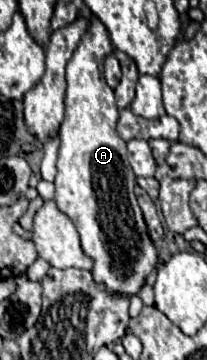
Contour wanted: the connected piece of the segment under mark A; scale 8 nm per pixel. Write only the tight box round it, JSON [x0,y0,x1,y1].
[54,17,158,297]

